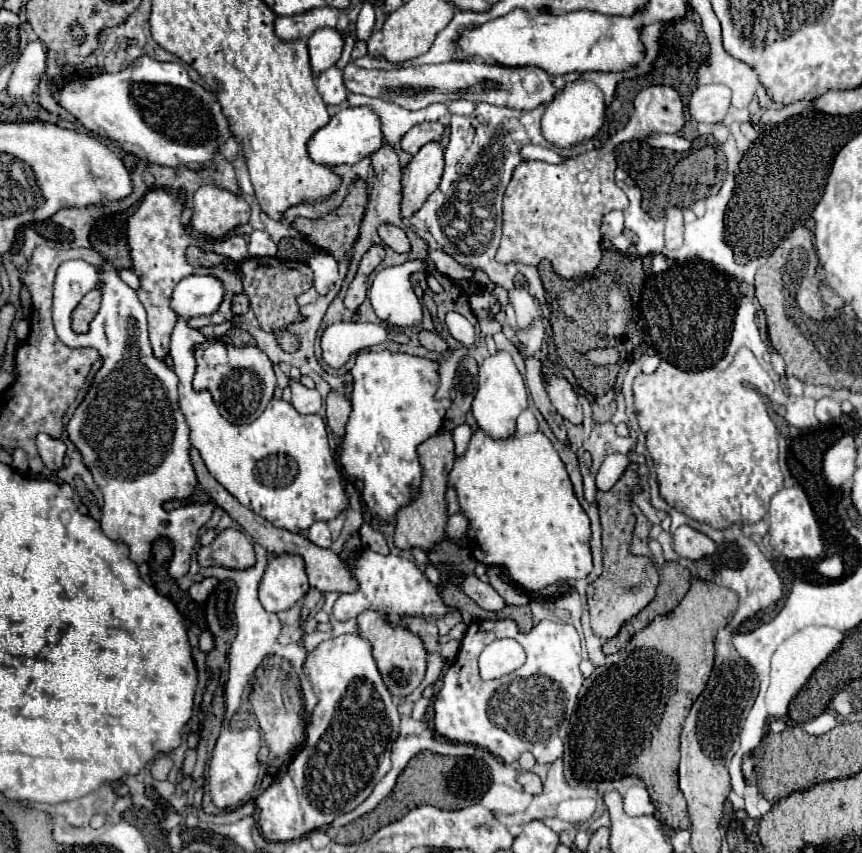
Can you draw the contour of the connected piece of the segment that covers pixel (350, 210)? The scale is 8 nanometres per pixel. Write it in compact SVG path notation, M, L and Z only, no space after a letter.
M357 180L355 186L349 188L349 196L343 202L343 206L339 208L337 214L327 216L319 222L311 222L305 218L299 218L295 222L295 226L309 236L309 240L329 252L331 256L335 256L337 262L343 260L345 252L351 250L353 242L359 236L359 224L363 220L363 210L367 206L367 190L365 190L365 182Z

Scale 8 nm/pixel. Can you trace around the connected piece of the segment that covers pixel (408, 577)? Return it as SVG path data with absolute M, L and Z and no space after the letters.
M361 550L357 562L355 562L355 576L359 580L359 592L353 594L341 594L333 606L333 616L340 621L356 618L361 610L377 610L385 614L385 618L391 624L399 624L403 614L409 616L441 616L449 608L443 604L437 588L431 586L431 582L423 576L423 572L401 556L383 556L371 550Z

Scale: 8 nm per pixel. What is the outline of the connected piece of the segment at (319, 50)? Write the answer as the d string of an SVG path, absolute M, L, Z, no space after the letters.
M321 28L307 40L311 70L315 76L327 70L329 66L333 66L341 58L343 44L345 44L345 36L335 28Z

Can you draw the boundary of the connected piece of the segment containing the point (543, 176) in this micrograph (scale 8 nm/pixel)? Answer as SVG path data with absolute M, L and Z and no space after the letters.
M603 146L601 150L591 150L591 152L583 152L577 156L567 156L561 164L547 164L547 162L535 162L535 160L521 162L513 170L513 178L505 190L505 196L503 196L503 238L501 238L501 246L497 250L497 262L501 262L501 264L521 262L527 266L537 266L541 260L549 260L553 266L553 272L557 276L561 276L563 280L581 280L587 274L591 274L601 260L601 220L603 220L603 216L609 214L611 210L623 210L629 204L623 190L615 184L615 154L613 154L613 150L615 148L605 150L605 146Z

